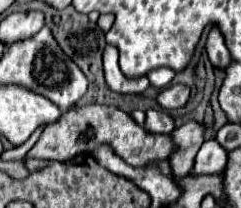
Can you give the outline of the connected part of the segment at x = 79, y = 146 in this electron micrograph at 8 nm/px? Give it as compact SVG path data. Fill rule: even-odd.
M85 105L85 107L73 107L67 113L59 117L59 121L47 125L35 143L35 147L27 153L27 157L37 157L37 159L57 159L57 161L67 161L79 153L91 153L97 145L109 143L113 151L131 167L145 167L155 161L163 161L171 155L175 149L171 143L169 135L153 135L153 147L149 147L151 135L137 125L129 113L121 109L111 109L107 105Z

